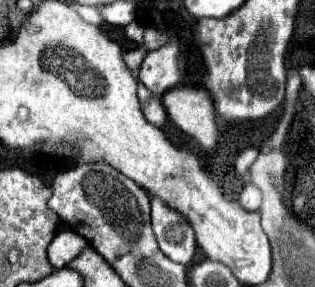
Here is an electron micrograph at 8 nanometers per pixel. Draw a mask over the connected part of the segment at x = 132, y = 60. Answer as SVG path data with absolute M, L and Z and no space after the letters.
M140 45L140 47L136 47L132 53L126 53L126 55L124 55L124 61L126 61L128 69L130 69L130 71L138 71L138 67L140 67L140 63L142 63L142 57L146 57L146 53L148 53L146 45Z

